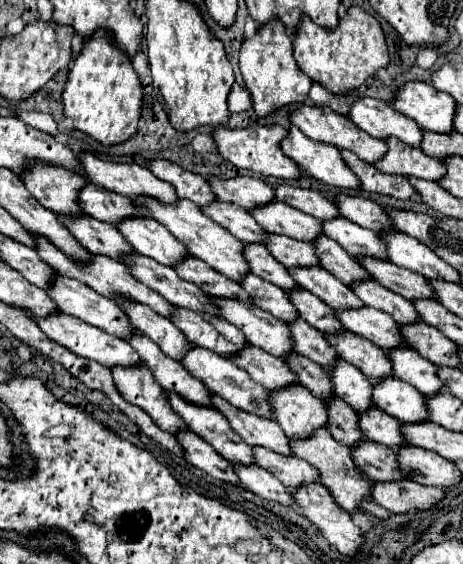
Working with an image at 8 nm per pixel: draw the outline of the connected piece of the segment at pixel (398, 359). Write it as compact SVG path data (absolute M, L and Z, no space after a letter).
M400 345L396 349L388 349L386 357L392 363L392 375L414 385L420 393L430 395L442 387L442 381L436 377L436 365L420 357L412 347Z

